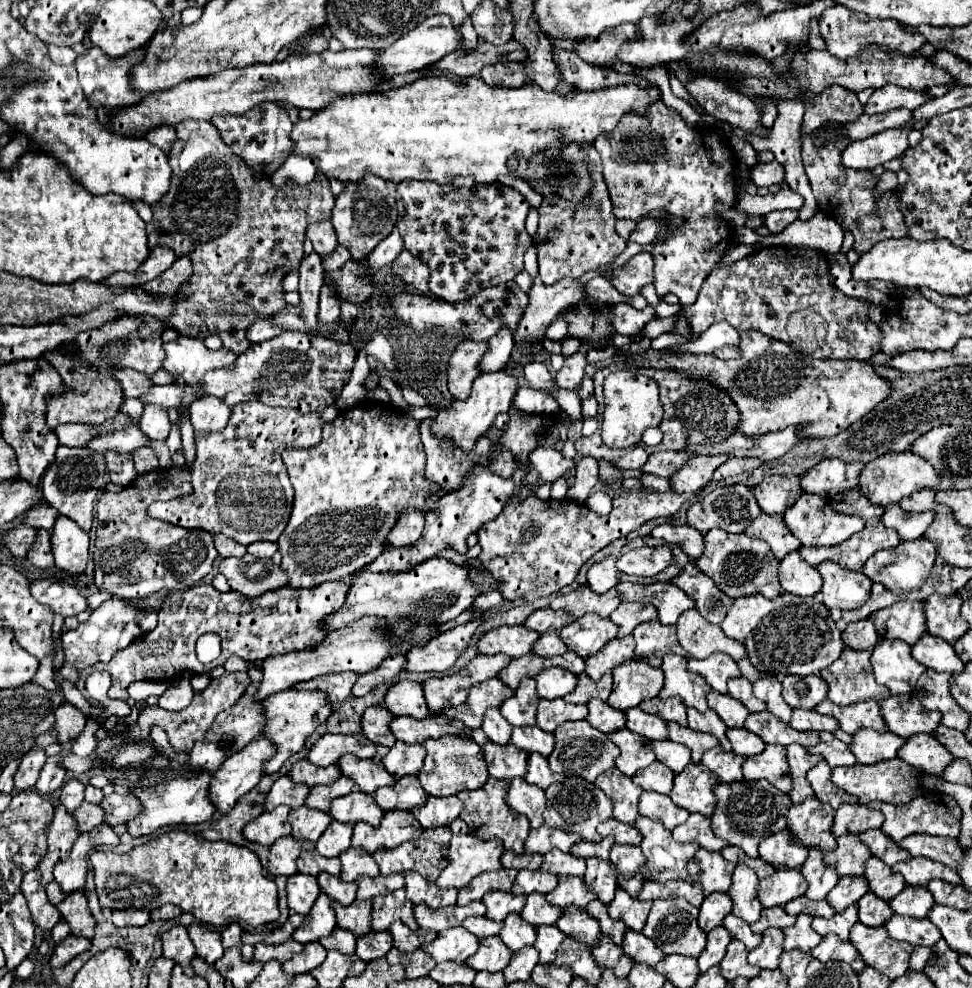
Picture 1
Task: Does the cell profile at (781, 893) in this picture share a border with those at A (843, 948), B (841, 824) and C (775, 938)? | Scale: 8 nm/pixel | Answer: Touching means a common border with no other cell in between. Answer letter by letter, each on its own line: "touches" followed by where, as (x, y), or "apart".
A: apart
B: apart
C: apart

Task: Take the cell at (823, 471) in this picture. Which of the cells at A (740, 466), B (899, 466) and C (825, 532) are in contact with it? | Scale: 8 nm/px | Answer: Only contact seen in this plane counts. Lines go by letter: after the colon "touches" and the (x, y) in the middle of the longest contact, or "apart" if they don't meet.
A: apart
B: touches (859, 476)
C: touches (817, 495)

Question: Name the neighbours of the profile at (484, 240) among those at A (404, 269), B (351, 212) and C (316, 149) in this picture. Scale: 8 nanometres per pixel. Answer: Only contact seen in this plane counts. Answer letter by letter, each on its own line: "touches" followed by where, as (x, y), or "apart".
A: touches (424, 264)
B: touches (396, 206)
C: touches (449, 182)

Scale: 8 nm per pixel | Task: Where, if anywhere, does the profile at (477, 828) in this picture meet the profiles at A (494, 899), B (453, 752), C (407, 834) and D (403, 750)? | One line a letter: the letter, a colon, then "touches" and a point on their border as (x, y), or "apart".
A: apart
B: touches (474, 789)
C: apart
D: apart

